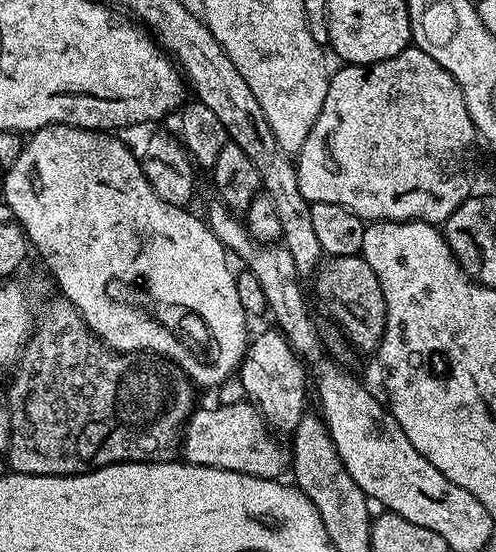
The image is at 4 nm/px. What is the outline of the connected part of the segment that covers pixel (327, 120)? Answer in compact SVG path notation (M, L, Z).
M409 46L403 48L394 58L386 58L382 62L374 62L373 64L344 64L340 69L331 73L328 81L328 89L326 90L326 102L322 102L322 114L318 114L318 118L314 122L314 126L310 130L310 134L306 134L306 142L302 142L302 150L295 153L294 163L296 165L296 177L298 178L298 190L302 190L302 198L306 198L309 204L314 205L318 202L334 202L334 206L346 206L346 210L350 210L354 214L358 214L361 220L365 222L375 222L378 220L421 220L427 224L443 225L445 220L450 218L450 214L454 214L454 210L458 210L458 206L462 206L462 202L466 202L468 197L473 195L472 188L472 147L478 144L478 133L474 122L470 118L470 114L466 110L466 102L462 98L462 90L458 86L458 82L454 82L454 78L446 70L442 70L442 66L438 66L438 62L434 62L434 58L430 58L430 54L426 54L421 48Z

